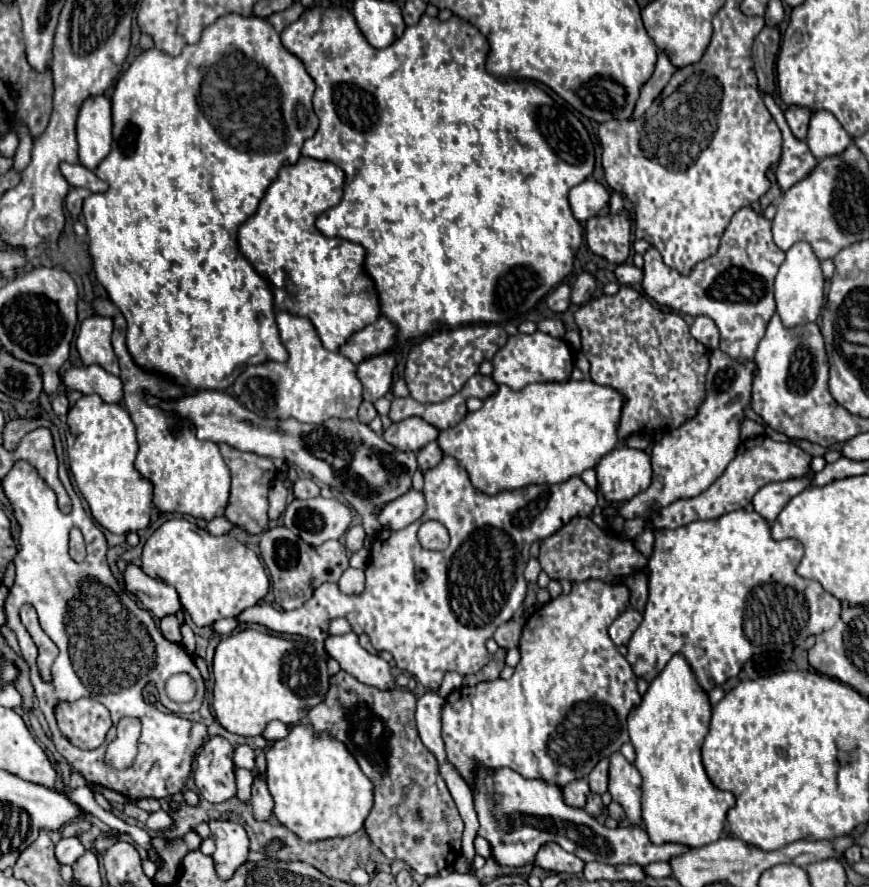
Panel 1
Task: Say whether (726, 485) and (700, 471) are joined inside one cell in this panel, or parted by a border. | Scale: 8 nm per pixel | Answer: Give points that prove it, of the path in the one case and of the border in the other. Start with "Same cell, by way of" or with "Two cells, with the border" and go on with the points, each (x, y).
Two cells, with the border (675, 502), (680, 501), (680, 499), (697, 497), (700, 493), (706, 491), (718, 477), (722, 476), (730, 461), (736, 457), (737, 448), (739, 447)

